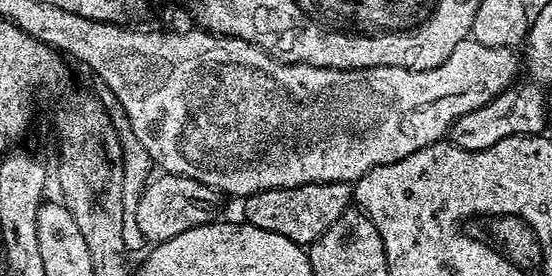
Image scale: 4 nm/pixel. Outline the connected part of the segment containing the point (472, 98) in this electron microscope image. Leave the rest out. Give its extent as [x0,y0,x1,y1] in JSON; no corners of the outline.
[104,30,520,198]

